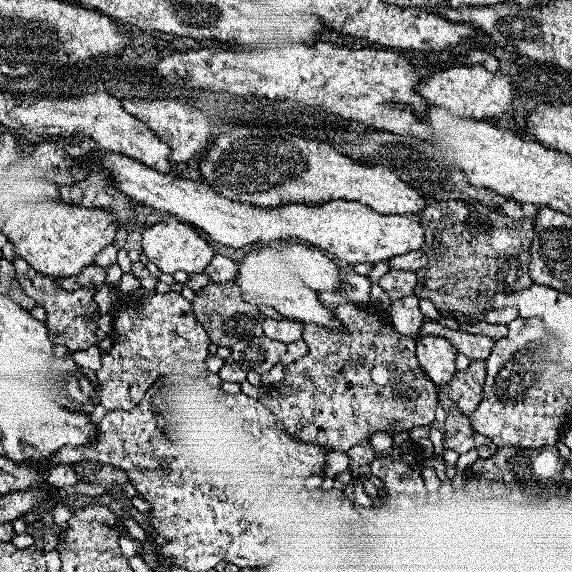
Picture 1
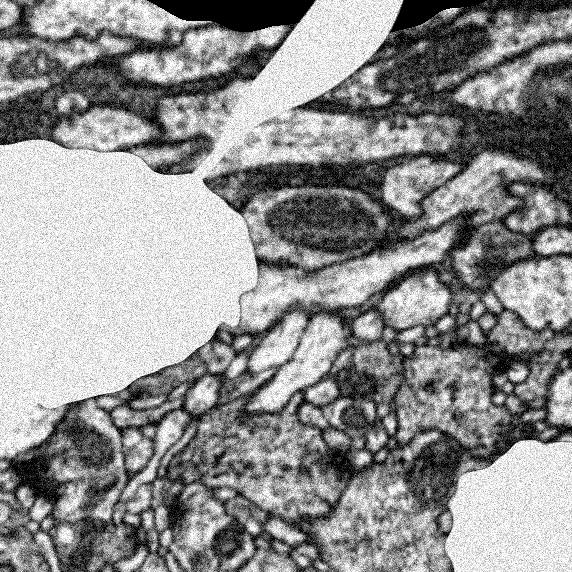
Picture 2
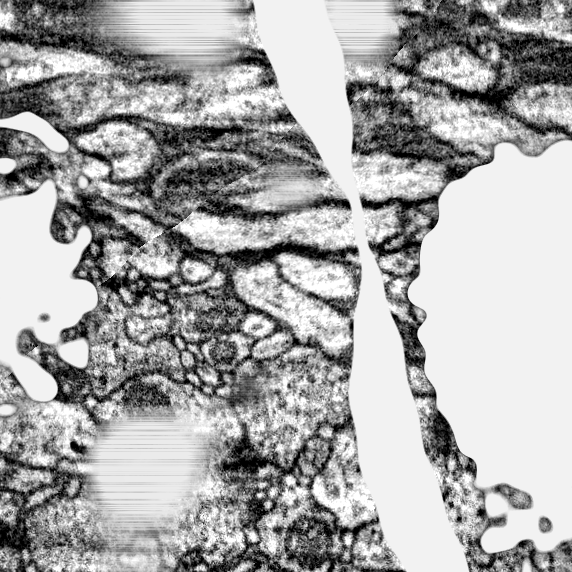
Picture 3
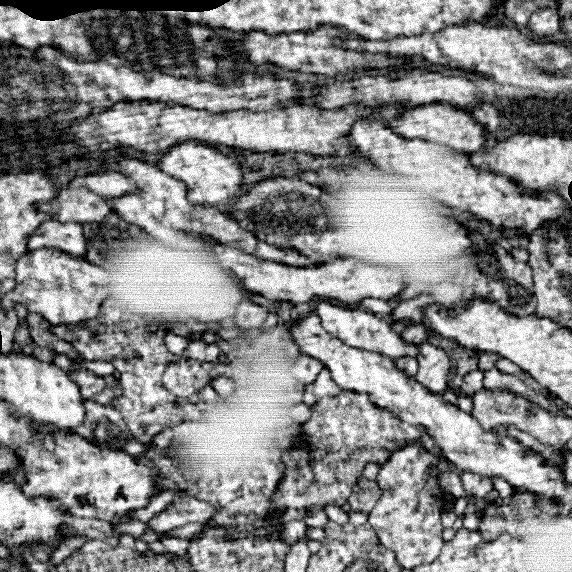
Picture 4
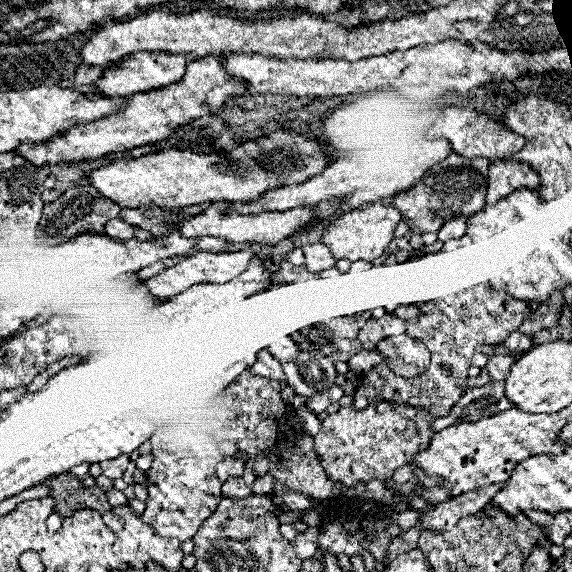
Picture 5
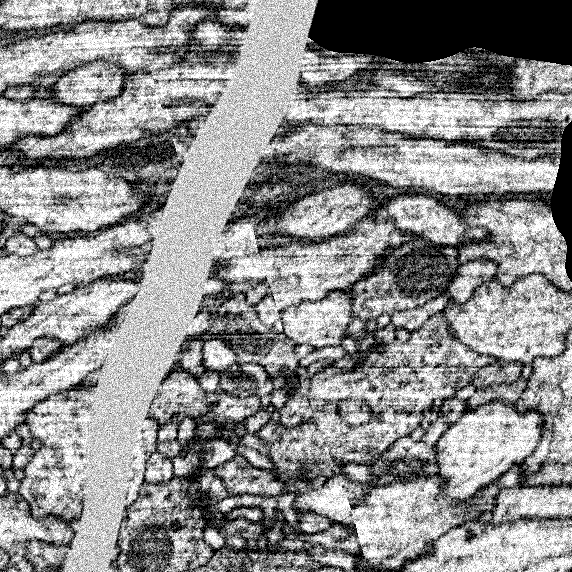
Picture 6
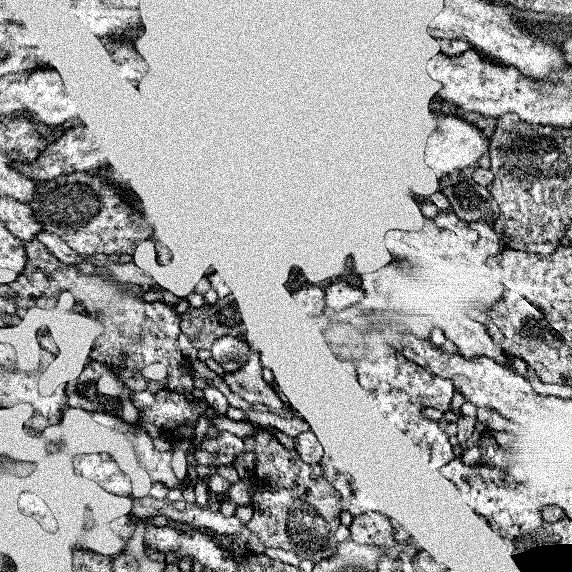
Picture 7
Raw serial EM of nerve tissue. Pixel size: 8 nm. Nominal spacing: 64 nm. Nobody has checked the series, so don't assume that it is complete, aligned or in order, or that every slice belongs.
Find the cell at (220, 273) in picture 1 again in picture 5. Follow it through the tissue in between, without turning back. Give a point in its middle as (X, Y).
(316, 258)

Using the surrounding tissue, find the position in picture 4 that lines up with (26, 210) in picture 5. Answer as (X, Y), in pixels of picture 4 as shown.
(543, 271)

